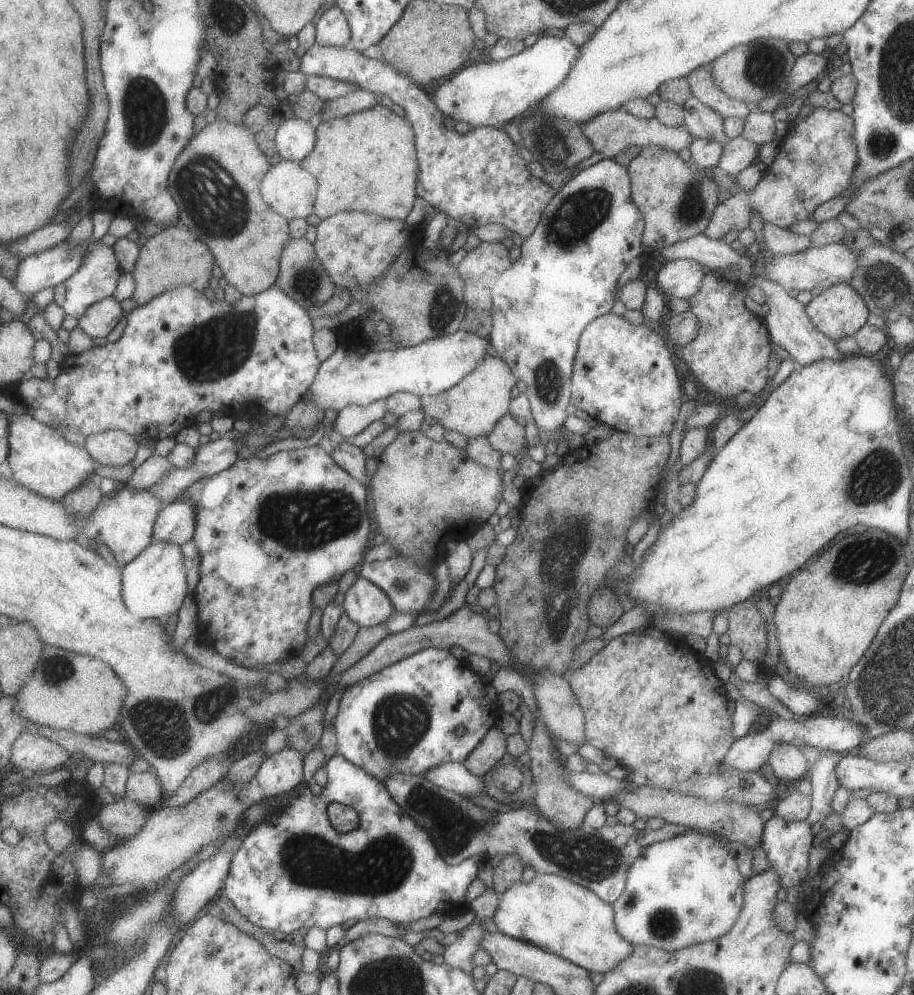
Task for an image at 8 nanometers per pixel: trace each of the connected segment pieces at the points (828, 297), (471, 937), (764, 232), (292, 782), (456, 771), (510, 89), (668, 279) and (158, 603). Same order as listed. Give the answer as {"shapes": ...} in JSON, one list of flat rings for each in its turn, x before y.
{"shapes":[[[833,285,805,305,810,323,833,342,852,335,865,324,868,308,852,286]],[[476,917,470,925,455,933,455,940,451,944,444,946,443,962,471,975,471,968,475,966,472,961,473,954,480,947,485,933,482,920]],[[767,221,762,222,761,238,764,246,774,256,790,255,808,249,811,246,808,236,792,233,787,229,779,228]],[[291,747,267,756,254,774,265,798,283,795,302,784,303,759,304,754]],[[446,762,431,767,422,776,439,788,465,796,483,791,480,777,473,776,460,762]],[[539,36,537,41,529,47,525,47,521,52,510,57,500,58,498,61,489,59,484,62,470,61,465,66,458,69,455,74,435,88,430,98,433,104,442,112,445,119,450,123,465,122,469,126,475,127,502,127,507,122,515,120,539,104,538,100,547,96,571,70,573,61,578,55,579,47,576,47,565,36,561,38]],[[673,259,658,270,655,288,665,300,669,298,689,299,700,287,706,268,689,259]],[[151,541,145,550,123,566,123,596,132,615,141,620,164,620,179,610,186,589,183,555,179,545]]]}

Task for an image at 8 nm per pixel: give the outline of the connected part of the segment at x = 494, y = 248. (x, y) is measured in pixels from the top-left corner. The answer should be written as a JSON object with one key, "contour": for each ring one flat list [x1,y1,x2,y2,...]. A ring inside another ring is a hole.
{"contour":[[481,241,479,245,466,252,465,256,456,266,458,275,464,284,464,301,469,309,476,311,489,311,492,308,490,289,497,274,502,273,512,265,508,257,508,244,488,243]]}

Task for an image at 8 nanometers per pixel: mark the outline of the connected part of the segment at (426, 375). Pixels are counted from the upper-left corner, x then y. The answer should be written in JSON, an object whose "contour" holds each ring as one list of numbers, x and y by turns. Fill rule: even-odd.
{"contour":[[455,331,454,333,435,337,412,347,401,347,395,351,378,351,367,354,358,354,342,347,337,347,327,360,321,361,311,384,306,388,300,400,310,401,317,405,323,412,335,410,339,412,347,405,367,406,369,403,382,401,390,394,396,392,408,392,414,395,430,396,444,390,451,389,466,374,469,374,486,355,485,350,490,346,488,338,467,331]]}

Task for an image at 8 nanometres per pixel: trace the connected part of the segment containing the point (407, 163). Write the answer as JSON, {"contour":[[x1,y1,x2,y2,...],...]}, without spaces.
{"contour":[[382,105,315,125,313,150,300,165,317,181,313,213,319,220,341,210,363,210,403,221,417,197,413,127]]}

